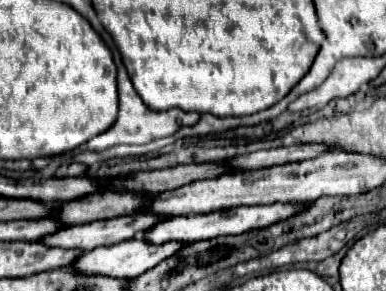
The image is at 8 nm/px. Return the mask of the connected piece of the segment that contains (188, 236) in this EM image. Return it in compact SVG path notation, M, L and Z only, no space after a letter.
M283 203L283 205L251 205L251 207L235 207L235 209L223 209L215 213L203 213L195 217L169 217L159 221L159 225L153 225L151 229L143 231L143 239L151 245L161 245L167 241L181 241L181 243L193 243L199 239L211 239L219 235L235 235L245 233L249 229L267 227L281 219L287 219L295 215L299 209L303 209L303 203Z

